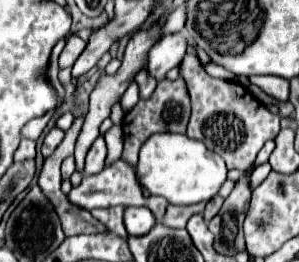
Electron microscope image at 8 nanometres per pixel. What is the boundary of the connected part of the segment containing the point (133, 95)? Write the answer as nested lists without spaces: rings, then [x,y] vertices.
[[[133,82],[121,98],[121,105],[125,113],[131,110],[135,104],[139,101],[139,84],[137,82]]]

